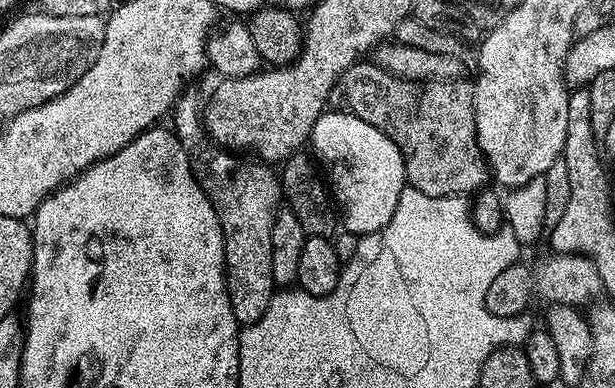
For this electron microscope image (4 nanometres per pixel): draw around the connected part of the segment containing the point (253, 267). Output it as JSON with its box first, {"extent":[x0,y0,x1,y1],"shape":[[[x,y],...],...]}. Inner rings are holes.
{"extent":[172,92,282,326],"shape":[[[183,92],[179,94],[178,101],[172,107],[172,129],[182,141],[182,146],[190,157],[190,167],[216,216],[222,225],[222,235],[224,236],[224,260],[226,261],[226,291],[232,304],[232,312],[236,320],[242,326],[251,326],[268,312],[268,304],[274,298],[276,287],[272,276],[272,224],[276,212],[280,209],[280,199],[282,198],[282,188],[280,178],[274,174],[269,165],[261,160],[249,160],[245,162],[245,157],[231,152],[224,146],[218,145],[206,132],[204,121],[204,102],[196,95]]]}

